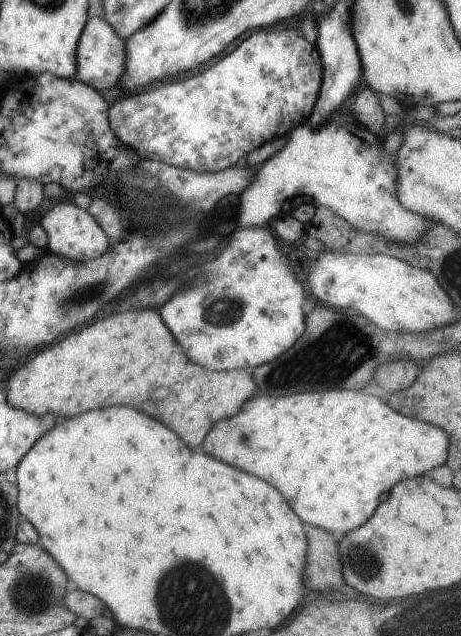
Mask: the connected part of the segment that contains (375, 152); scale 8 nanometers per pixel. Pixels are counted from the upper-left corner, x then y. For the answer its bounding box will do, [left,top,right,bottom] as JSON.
[236,115,434,244]

